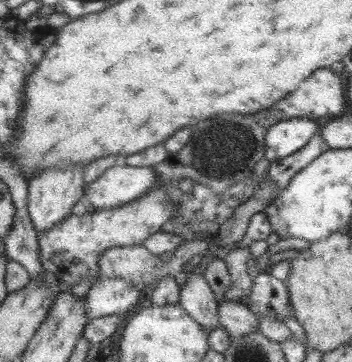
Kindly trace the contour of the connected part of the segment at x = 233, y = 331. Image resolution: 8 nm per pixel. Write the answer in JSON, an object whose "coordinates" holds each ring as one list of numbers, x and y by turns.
{"coordinates":[[223,296,220,301,220,316,222,326,232,336,249,335,253,331,260,330,260,315,253,312,245,303,239,301,231,301]]}

